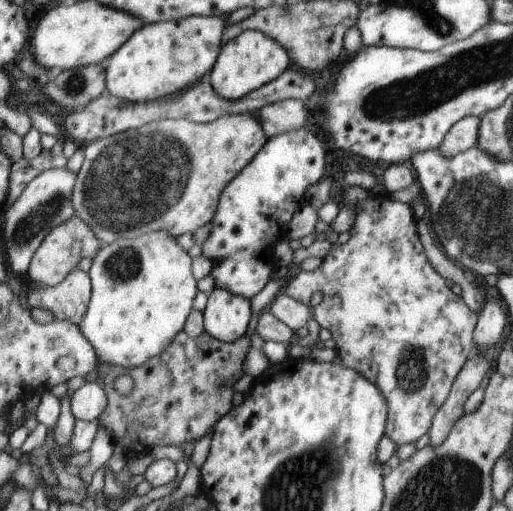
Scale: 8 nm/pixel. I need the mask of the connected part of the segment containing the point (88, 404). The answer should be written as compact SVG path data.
M86 382L69 398L70 416L73 419L90 421L98 419L106 408L106 395L97 382Z

